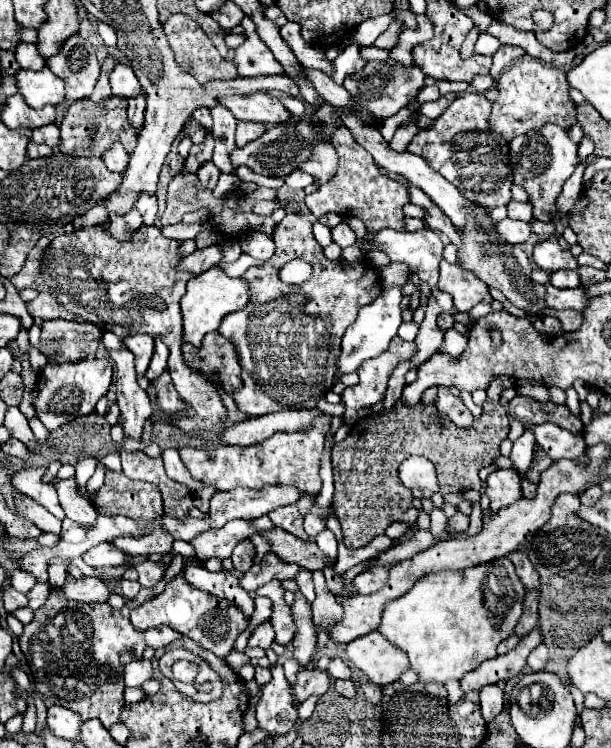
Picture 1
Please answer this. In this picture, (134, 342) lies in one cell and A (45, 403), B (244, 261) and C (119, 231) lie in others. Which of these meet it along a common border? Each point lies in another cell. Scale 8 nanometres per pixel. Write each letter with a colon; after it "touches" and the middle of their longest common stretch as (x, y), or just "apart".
A: apart
B: apart
C: apart

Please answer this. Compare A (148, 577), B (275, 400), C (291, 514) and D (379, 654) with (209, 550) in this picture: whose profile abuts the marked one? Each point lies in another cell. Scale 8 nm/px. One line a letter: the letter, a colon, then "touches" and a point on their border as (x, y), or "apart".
A: apart
B: apart
C: touches (271, 520)
D: apart

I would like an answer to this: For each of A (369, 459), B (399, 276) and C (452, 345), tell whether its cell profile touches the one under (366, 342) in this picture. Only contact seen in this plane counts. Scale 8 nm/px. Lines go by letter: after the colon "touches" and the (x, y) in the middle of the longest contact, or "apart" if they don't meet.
A: apart
B: touches (392, 286)
C: apart

